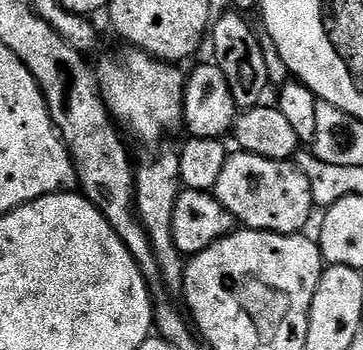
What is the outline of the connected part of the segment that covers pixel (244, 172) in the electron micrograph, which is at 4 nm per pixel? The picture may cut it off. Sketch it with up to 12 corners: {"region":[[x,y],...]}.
{"region":[[228,153],[213,193],[236,223],[300,233],[316,206],[294,161]]}

